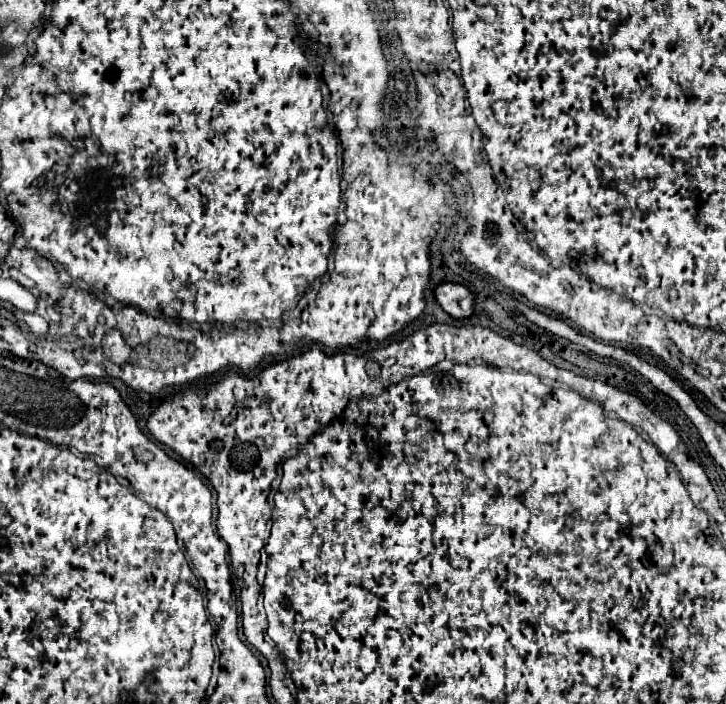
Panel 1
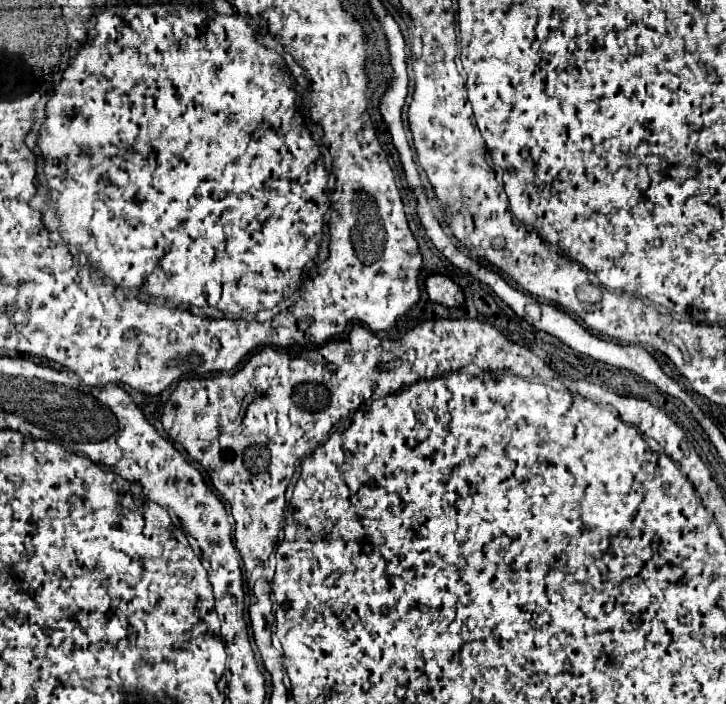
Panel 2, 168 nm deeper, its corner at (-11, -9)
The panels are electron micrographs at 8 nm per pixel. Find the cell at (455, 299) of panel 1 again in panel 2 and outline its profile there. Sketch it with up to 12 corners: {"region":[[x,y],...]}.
{"region":[[428,274],[424,286],[432,302],[462,306],[464,294],[444,274]]}

